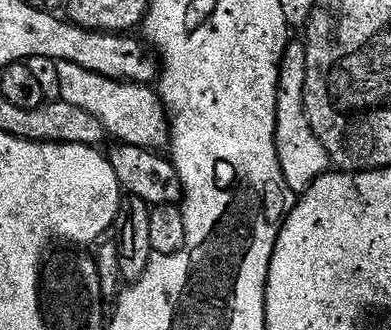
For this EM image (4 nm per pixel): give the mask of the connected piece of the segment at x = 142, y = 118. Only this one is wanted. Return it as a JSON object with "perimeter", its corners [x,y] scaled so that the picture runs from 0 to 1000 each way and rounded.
{"perimeter":[[[87,173],[69,185],[82,221],[102,252],[115,306],[166,303],[179,321],[199,321],[251,358],[266,376],[279,415],[302,424],[309,439],[419,455],[435,436],[435,391],[430,342],[419,333],[419,312],[409,306],[409,282],[396,264],[373,255],[330,255],[315,242],[284,242],[248,218],[210,212],[176,182],[146,185],[128,176]]]}

